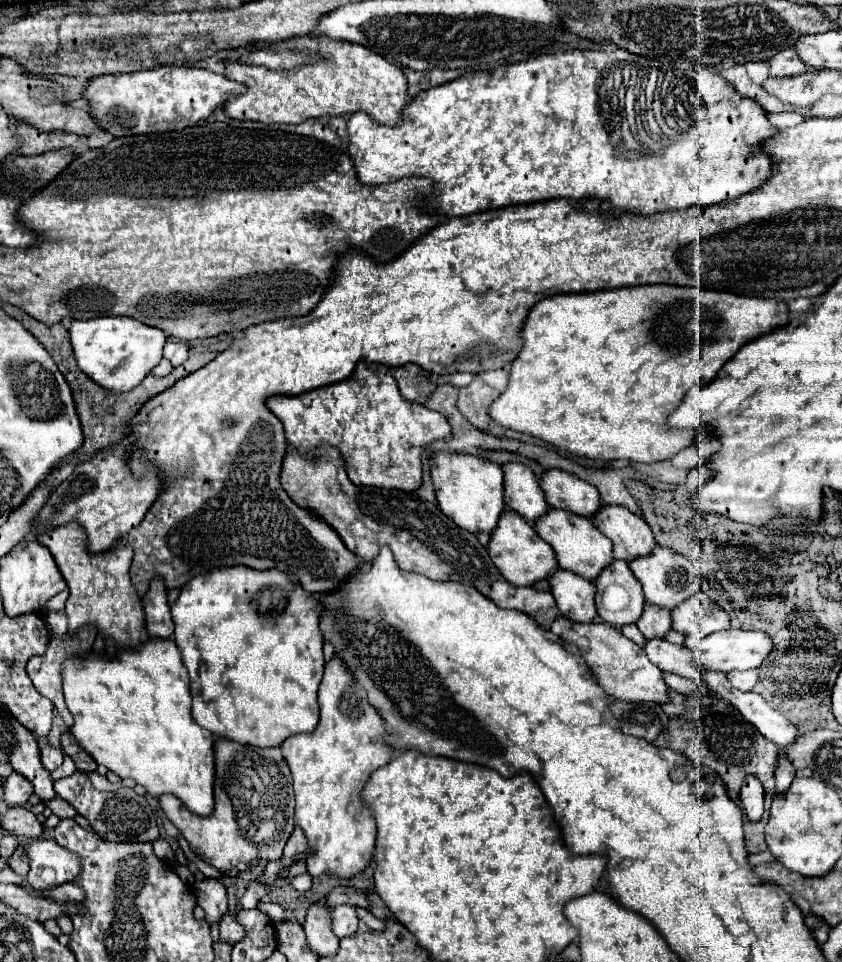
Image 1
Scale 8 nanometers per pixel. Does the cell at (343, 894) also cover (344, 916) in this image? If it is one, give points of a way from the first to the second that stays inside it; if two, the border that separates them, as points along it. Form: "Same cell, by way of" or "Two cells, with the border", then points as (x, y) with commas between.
Two cells, with the border (330, 909), (335, 908), (339, 905), (350, 905), (355, 907)

